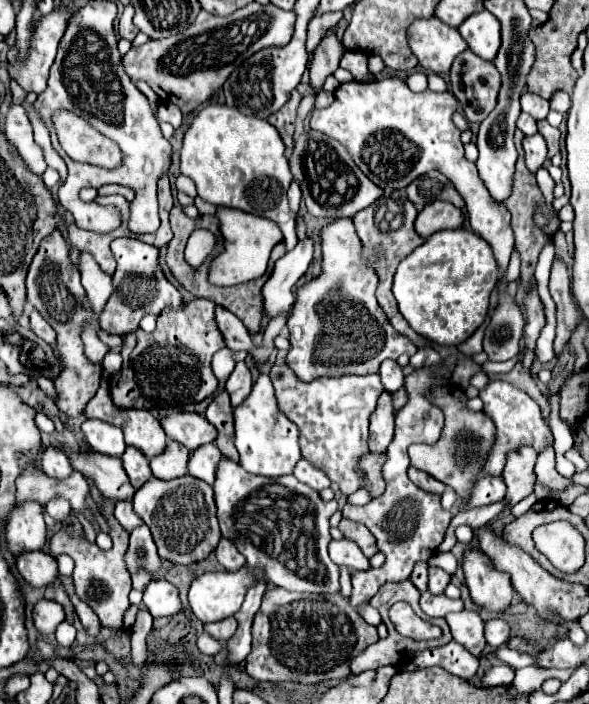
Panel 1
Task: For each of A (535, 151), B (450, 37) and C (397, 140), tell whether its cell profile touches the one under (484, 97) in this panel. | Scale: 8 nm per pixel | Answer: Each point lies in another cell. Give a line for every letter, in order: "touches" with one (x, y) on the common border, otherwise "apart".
A: apart
B: touches (456, 57)
C: touches (456, 99)

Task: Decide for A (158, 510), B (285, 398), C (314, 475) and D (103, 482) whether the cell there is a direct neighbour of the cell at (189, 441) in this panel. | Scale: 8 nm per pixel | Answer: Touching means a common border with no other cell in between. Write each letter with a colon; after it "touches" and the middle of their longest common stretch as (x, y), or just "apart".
A: apart
B: apart
C: apart
D: apart

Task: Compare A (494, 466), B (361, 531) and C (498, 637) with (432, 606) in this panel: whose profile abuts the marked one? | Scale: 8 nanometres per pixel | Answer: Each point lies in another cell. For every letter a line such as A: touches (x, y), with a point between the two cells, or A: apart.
A: apart
B: apart
C: apart

